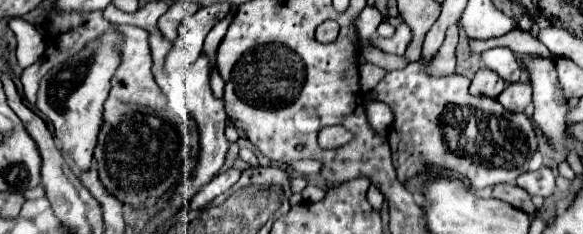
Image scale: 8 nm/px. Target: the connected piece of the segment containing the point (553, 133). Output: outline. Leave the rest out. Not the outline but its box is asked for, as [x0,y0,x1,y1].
[516,55,566,149]

